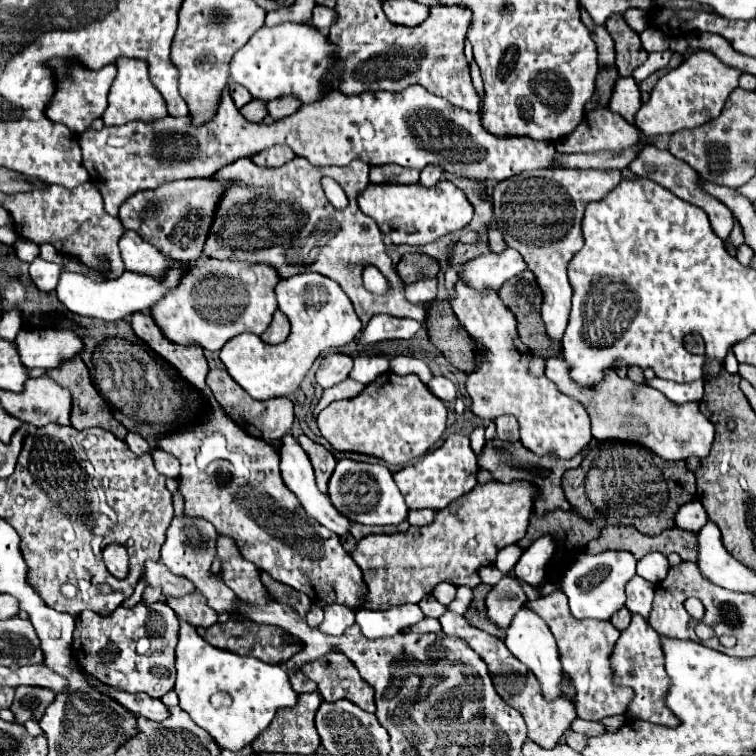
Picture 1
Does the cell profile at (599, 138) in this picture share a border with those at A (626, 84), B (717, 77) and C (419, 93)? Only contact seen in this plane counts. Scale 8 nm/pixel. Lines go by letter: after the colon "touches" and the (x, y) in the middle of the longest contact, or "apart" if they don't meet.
A: touches (620, 115)
B: touches (637, 129)
C: touches (554, 148)

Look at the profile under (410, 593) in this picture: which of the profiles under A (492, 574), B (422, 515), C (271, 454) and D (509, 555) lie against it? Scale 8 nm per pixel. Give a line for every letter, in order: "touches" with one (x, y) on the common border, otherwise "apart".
A: touches (482, 568)
B: touches (426, 524)
C: touches (361, 578)
D: touches (502, 548)

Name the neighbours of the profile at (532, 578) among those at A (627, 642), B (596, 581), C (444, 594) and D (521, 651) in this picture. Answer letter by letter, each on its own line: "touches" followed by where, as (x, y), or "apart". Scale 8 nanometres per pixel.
A: apart
B: touches (532, 586)
C: apart
D: apart

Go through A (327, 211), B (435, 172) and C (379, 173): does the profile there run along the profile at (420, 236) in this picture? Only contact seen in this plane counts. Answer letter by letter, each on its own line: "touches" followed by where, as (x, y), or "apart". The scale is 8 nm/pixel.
A: touches (367, 214)
B: touches (430, 186)
C: touches (394, 182)

